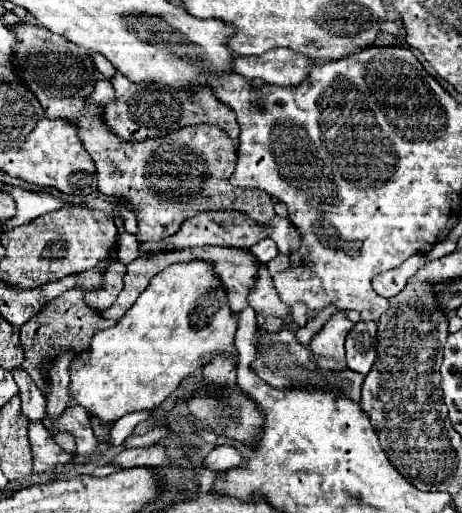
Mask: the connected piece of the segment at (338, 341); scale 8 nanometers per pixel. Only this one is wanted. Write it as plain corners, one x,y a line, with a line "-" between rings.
336,313
332,315
326,325
312,337
308,349
314,357
326,357
326,359
334,359
334,361
344,361
344,341
348,331
354,327
352,321
346,319
344,313

